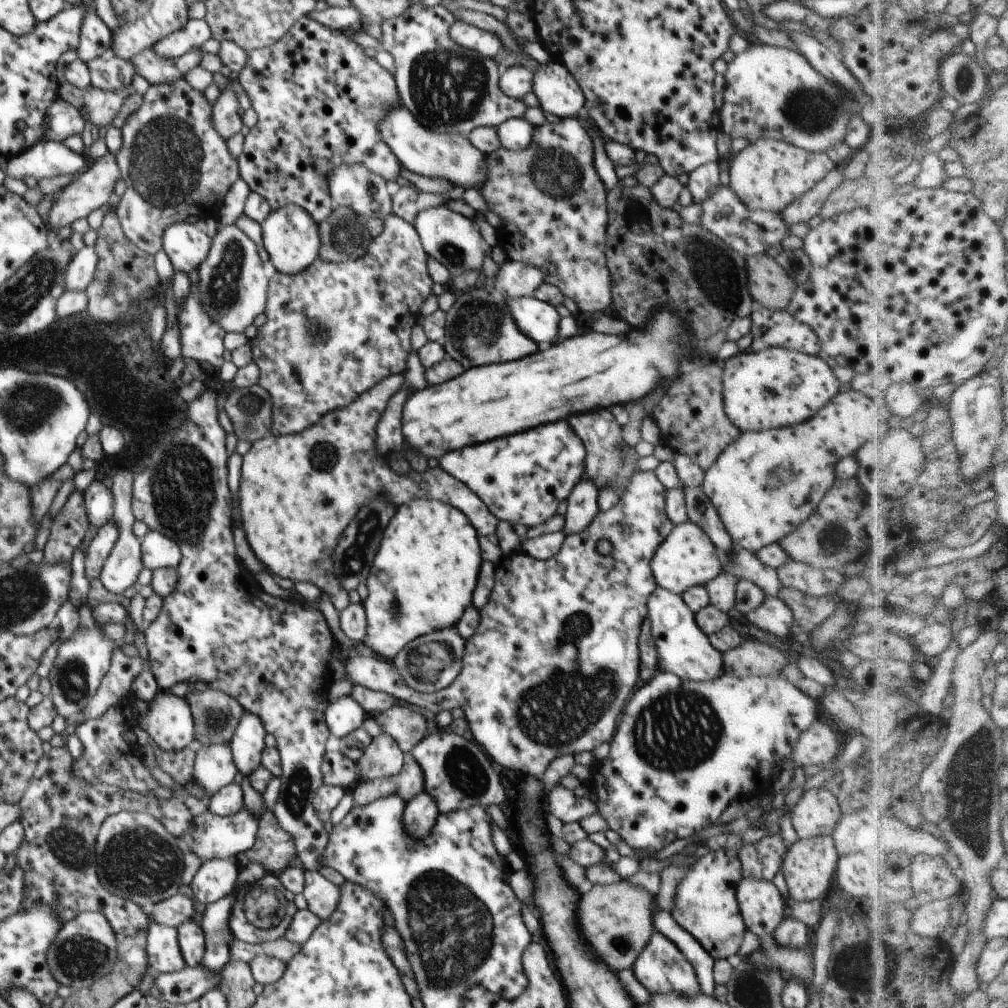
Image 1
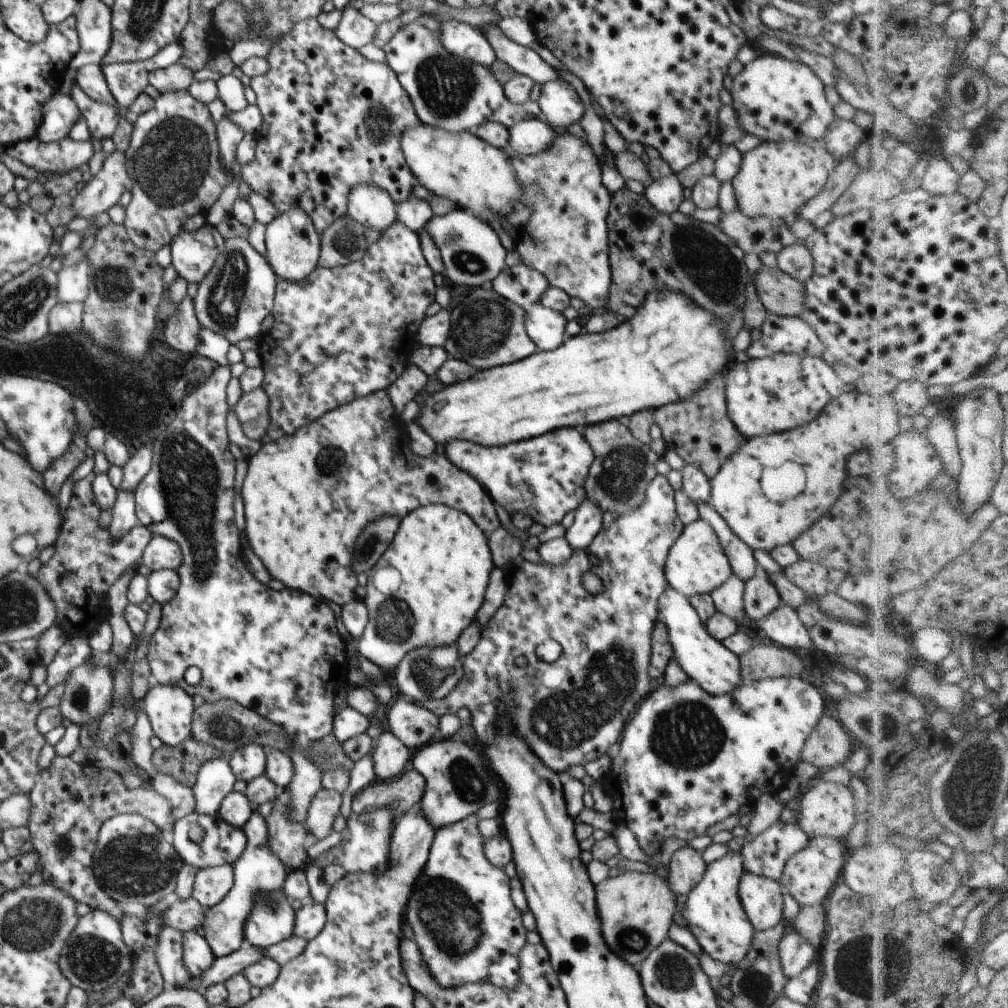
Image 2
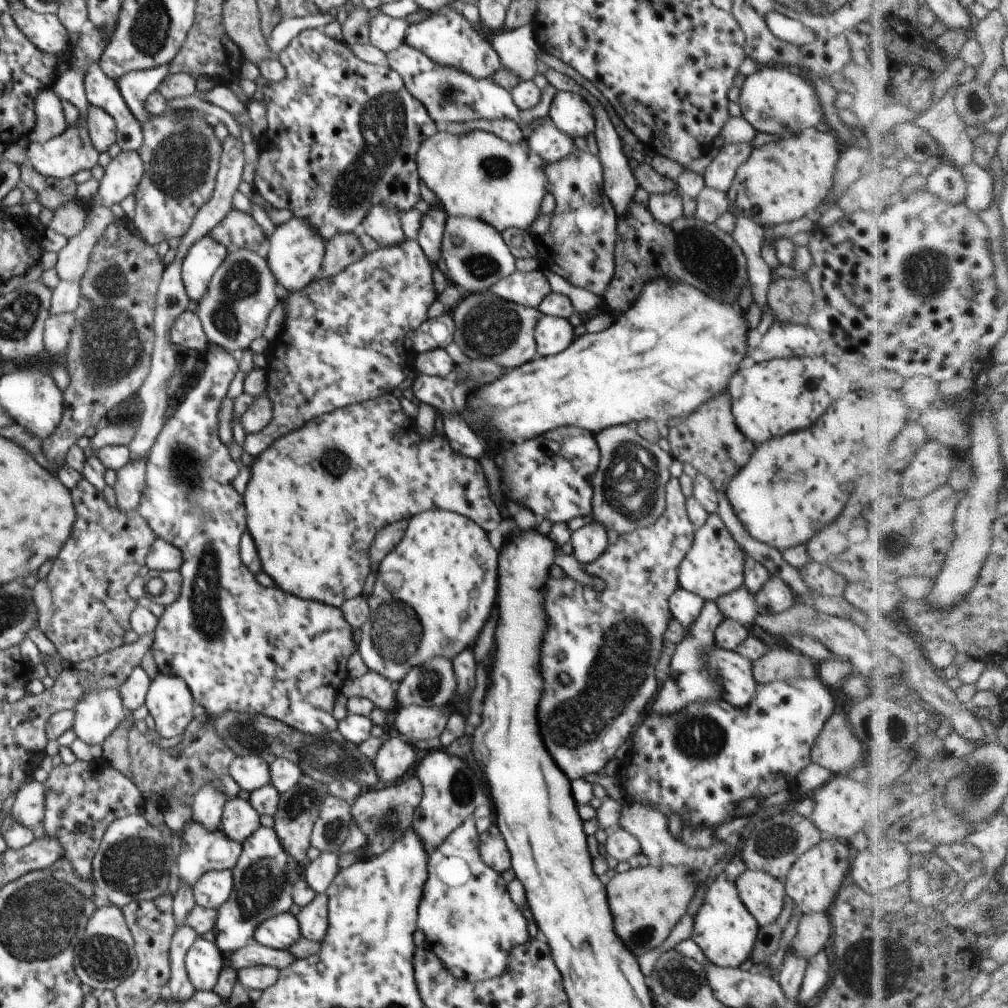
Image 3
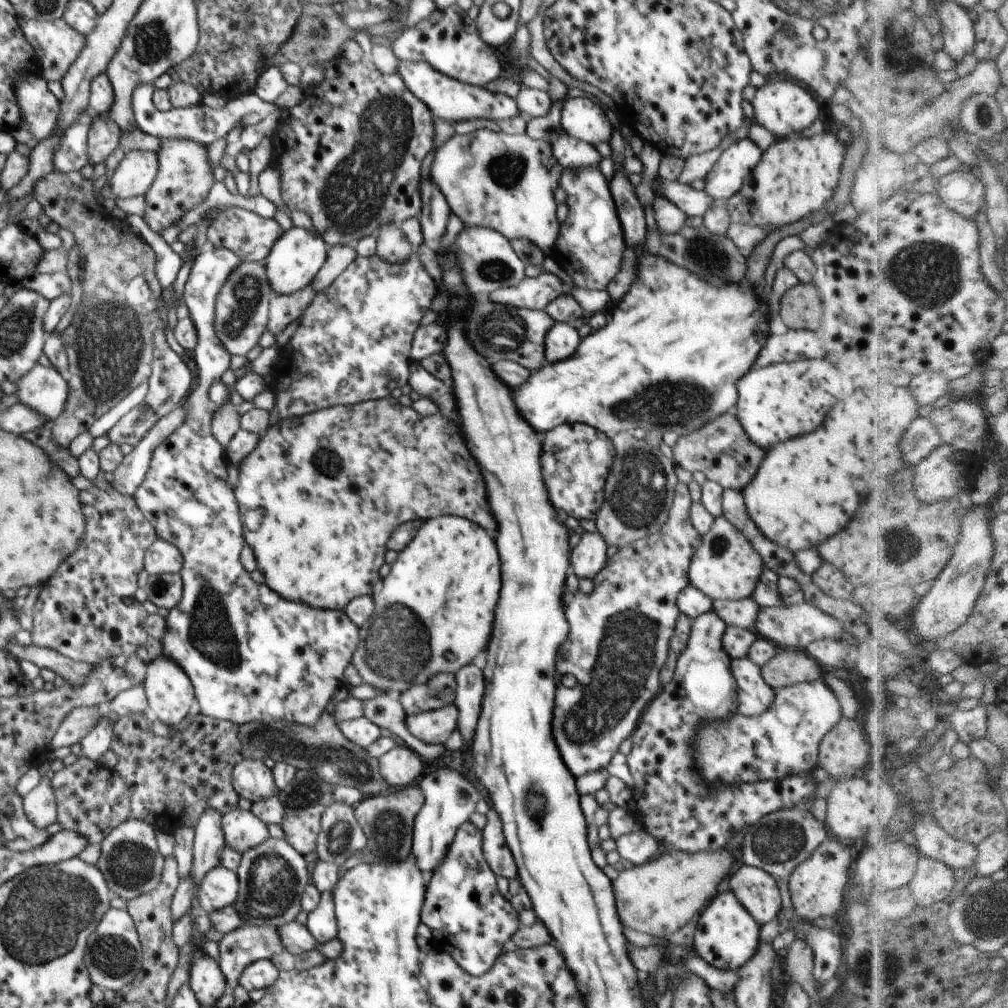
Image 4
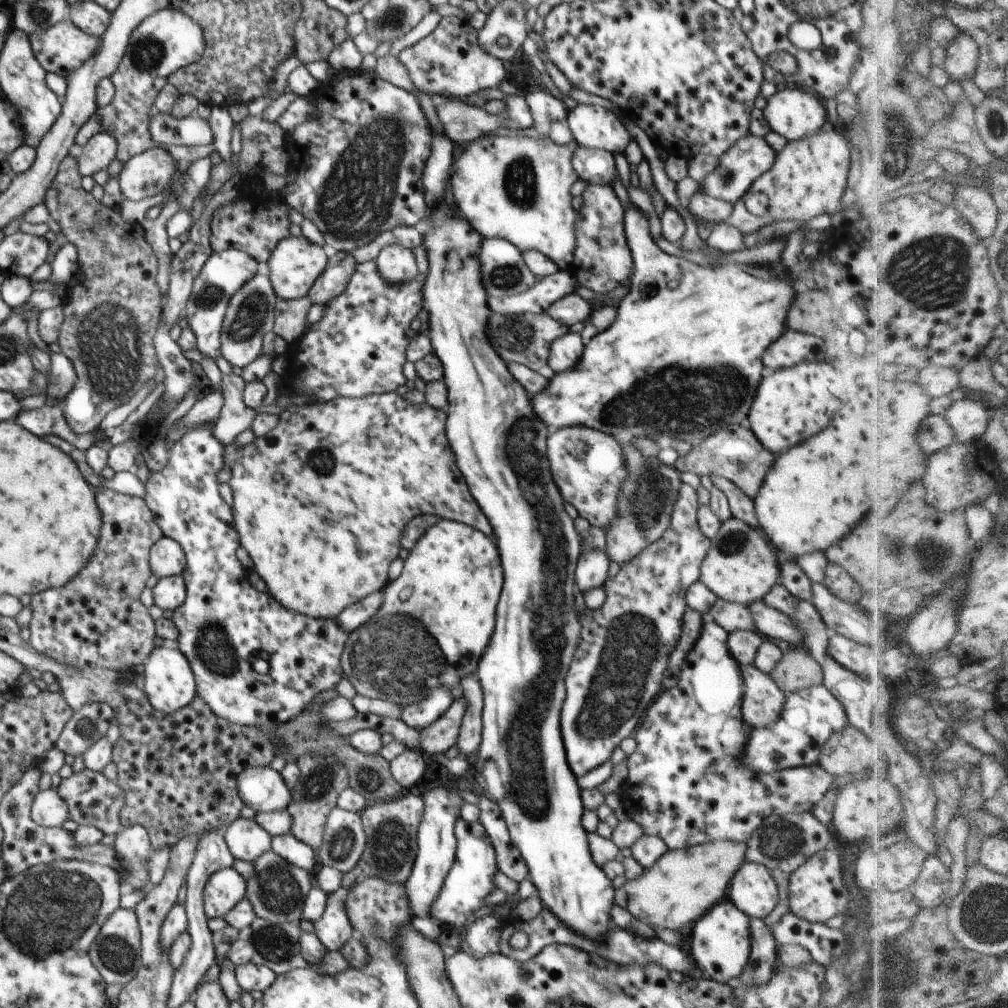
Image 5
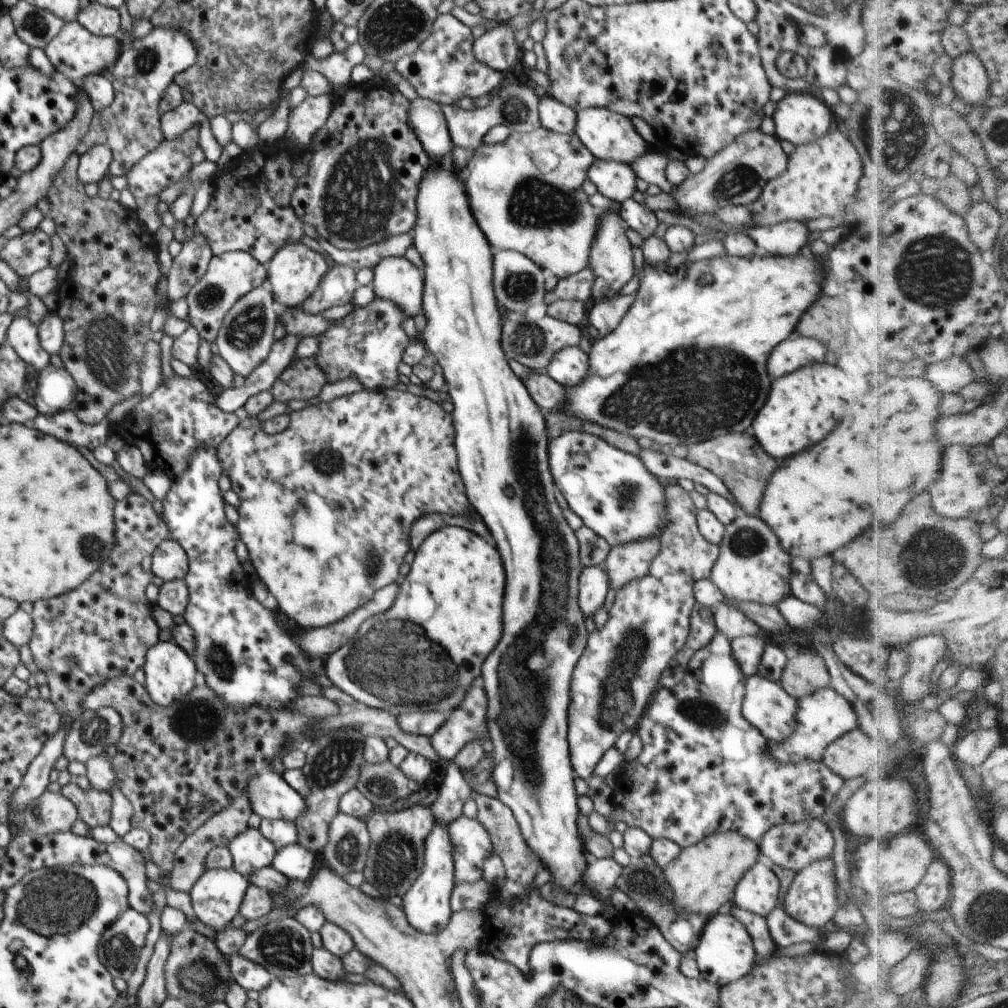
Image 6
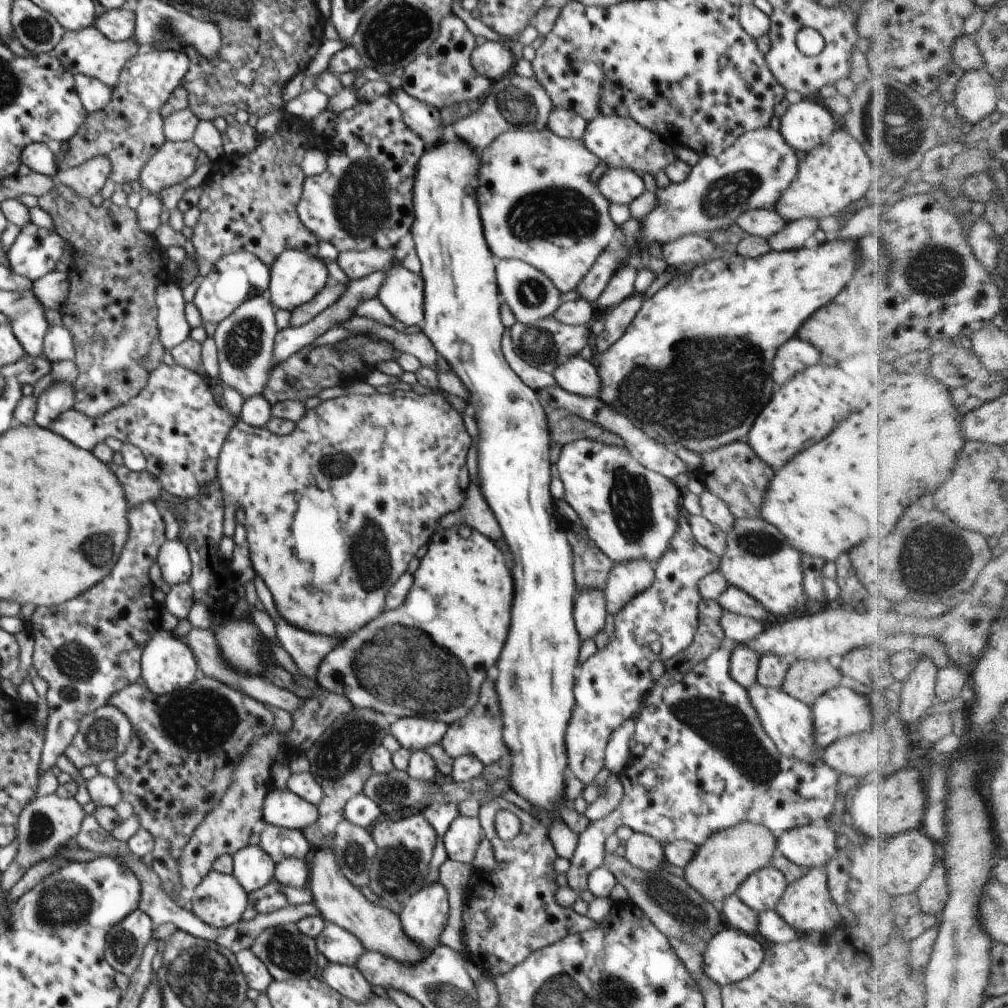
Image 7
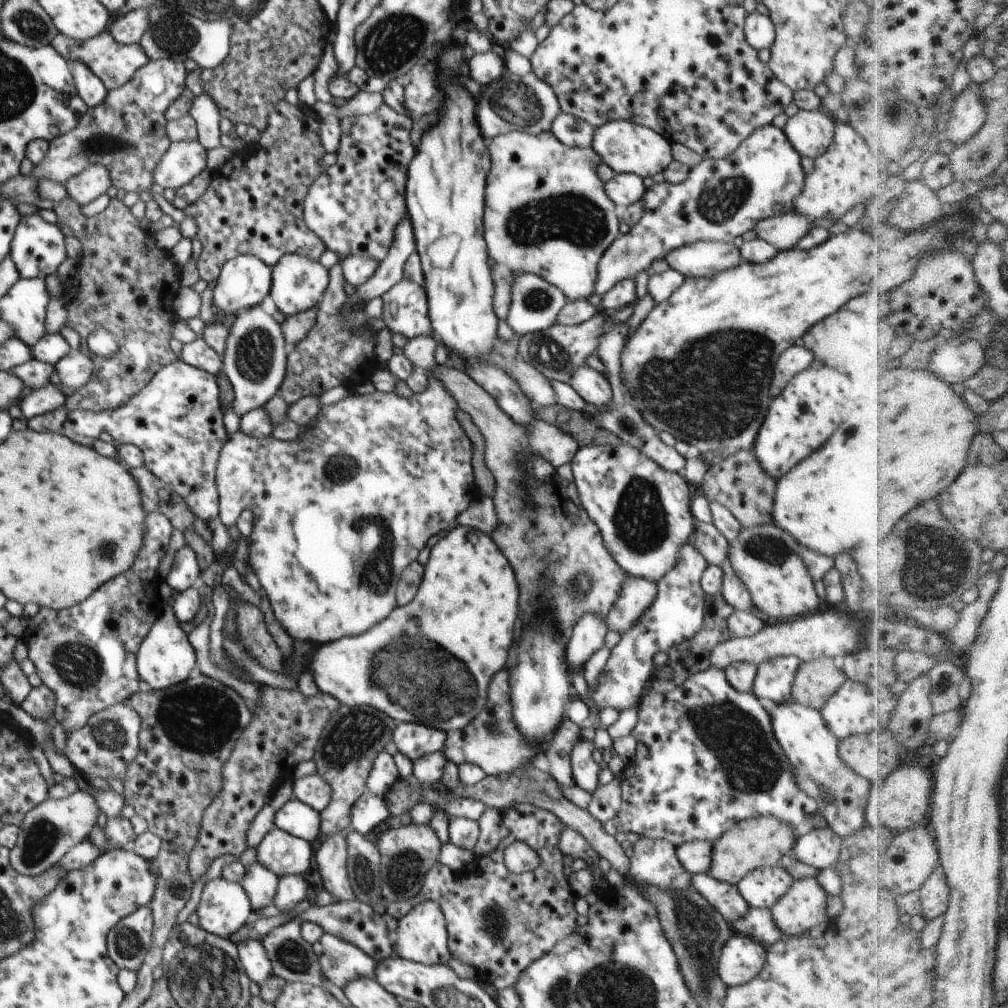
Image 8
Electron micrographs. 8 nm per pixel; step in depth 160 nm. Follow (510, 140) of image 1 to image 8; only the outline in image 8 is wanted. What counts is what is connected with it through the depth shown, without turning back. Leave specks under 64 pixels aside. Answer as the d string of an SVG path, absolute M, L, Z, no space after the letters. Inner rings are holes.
M621 173L604 182L604 190L615 206L630 207L634 202L643 199L647 189L640 176L633 173Z

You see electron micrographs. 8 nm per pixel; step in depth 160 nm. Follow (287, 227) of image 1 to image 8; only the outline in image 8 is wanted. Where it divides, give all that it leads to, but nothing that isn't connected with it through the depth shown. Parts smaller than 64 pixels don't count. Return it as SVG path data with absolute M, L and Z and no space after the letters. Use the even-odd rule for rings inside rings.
M289 253L284 254L284 257L272 267L272 288L269 295L285 317L292 317L317 307L328 286L329 270L319 261L300 254Z

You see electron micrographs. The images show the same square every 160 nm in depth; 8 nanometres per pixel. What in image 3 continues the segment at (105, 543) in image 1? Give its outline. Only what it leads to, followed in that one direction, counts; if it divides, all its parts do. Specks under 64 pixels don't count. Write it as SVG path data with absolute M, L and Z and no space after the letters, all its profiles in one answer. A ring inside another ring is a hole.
M130 459L116 471L113 486L117 506L122 510L131 511L137 508L145 487L146 461Z

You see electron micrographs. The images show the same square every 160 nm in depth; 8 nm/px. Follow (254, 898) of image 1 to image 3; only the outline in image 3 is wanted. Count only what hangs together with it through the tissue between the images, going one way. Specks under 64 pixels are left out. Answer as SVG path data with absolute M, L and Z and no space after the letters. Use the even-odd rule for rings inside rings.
M290 912L262 921L252 936L260 944L275 949L289 949L301 938L298 919Z

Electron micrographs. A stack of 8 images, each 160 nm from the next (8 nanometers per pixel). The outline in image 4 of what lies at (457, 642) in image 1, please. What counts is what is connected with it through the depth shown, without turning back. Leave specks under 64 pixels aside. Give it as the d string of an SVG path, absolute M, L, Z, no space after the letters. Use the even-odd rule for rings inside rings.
M436 673L424 684L412 685L410 690L399 694L398 697L409 717L451 705L455 702L456 687L455 675Z

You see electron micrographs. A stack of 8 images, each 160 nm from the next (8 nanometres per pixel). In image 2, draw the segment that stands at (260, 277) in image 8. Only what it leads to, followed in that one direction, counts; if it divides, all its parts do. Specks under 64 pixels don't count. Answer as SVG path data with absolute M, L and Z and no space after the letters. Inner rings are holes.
M205 224L193 232L178 233L171 244L171 263L181 280L199 282L212 270L225 240L214 225ZM217 365L213 370L211 376L202 383L197 390L188 393L182 401L182 407L174 418L174 421L168 428L166 428L166 438L168 440L156 440L154 442L154 451L152 457L152 468L148 474L138 483L134 490L135 494L135 511L140 524L149 528L149 532L154 535L160 535L180 545L183 552L183 561L176 569L179 574L180 586L174 595L166 604L161 608L161 619L157 631L151 636L148 642L147 660L153 674L154 683L161 685L180 686L192 698L193 696L202 696L206 703L213 703L220 699L230 699L236 701L238 704L256 711L261 717L267 718L274 724L280 725L286 734L293 740L293 748L288 751L291 756L293 767L295 770L294 776L287 786L291 792L291 811L289 812L290 818L295 821L301 822L305 826L307 817L307 810L309 809L311 800L314 795L321 789L322 773L313 764L307 756L307 750L312 742L324 738L326 734L333 732L333 720L335 717L334 697L340 690L348 684L349 678L349 659L350 650L347 650L347 644L338 633L336 627L336 617L332 608L322 599L317 599L308 593L302 593L296 589L285 588L277 591L273 590L268 585L260 583L258 579L248 571L245 560L243 559L243 548L240 543L240 535L238 526L234 522L234 475L236 474L235 456L229 451L228 435L226 434L226 416L228 416L229 404L227 403L227 386L230 382L230 366ZM190 666L197 666L201 670L202 678L197 685L188 685L184 681L184 672Z

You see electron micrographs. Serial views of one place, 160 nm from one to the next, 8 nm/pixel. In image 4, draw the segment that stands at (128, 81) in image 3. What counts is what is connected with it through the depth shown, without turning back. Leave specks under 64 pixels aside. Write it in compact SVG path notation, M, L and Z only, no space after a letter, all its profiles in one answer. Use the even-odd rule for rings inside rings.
M151 84L138 85L132 93L132 108L137 122L137 128L146 134L159 139L188 139L200 143L202 146L210 146L216 139L225 138L228 132L237 126L244 115L257 112L263 118L271 114L284 115L285 111L276 106L275 103L264 102L255 92L240 95L238 98L227 101L224 108L214 110L200 102L198 105L159 111L153 103L153 92L155 86Z

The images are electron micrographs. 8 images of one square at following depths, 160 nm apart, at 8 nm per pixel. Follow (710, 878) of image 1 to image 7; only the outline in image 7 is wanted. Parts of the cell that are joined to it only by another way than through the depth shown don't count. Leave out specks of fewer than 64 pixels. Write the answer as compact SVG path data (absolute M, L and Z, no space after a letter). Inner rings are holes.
M725 925L706 944L706 950L704 950L704 974L716 984L724 987L754 975L754 972L762 965L764 956L765 951L762 950L760 942L755 940L753 936Z

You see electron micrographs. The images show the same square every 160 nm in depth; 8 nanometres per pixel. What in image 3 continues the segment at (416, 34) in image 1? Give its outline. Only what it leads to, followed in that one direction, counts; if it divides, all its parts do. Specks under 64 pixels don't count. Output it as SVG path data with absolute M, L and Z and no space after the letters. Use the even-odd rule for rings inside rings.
M402 43L396 50L387 52L387 64L402 77L406 90L424 105L430 118L439 127L462 125L478 119L510 119L520 128L524 128L529 122L549 116L549 108L559 91L548 84L542 89L540 102L531 109L522 110L513 101L512 95L491 79L475 79L458 69L439 65L422 51L406 43Z

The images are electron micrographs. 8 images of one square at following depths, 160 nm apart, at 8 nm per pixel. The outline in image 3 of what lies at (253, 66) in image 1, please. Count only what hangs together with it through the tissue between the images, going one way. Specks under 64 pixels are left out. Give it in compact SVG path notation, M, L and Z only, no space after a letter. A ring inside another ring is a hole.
M322 28L303 30L276 56L284 65L287 75L284 80L270 83L264 89L264 99L270 100L267 112L268 127L266 132L256 139L260 153L259 159L255 164L255 177L253 179L254 189L258 191L258 194L261 194L263 200L270 202L274 209L291 210L294 217L300 217L308 221L326 242L338 233L357 232L363 222L363 218L366 218L373 206L384 205L392 207L400 213L422 206L416 153L420 148L421 142L436 134L439 126L430 118L424 105L406 90L402 77L389 66L378 66L361 61L349 49L349 45L325 35L322 32Z

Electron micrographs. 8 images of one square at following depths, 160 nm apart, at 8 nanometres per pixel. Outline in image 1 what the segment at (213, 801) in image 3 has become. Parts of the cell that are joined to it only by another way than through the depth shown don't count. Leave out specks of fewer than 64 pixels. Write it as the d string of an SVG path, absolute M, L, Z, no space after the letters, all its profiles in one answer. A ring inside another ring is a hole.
M229 745L198 747L193 764L193 778L204 791L206 801L223 786L234 783L238 771Z

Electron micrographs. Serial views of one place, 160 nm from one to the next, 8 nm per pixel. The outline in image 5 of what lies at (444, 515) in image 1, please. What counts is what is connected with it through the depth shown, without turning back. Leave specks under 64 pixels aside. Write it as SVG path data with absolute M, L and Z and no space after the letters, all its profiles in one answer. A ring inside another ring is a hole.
M442 519L418 539L404 561L400 576L387 583L380 610L366 626L348 634L341 654L344 678L352 683L358 695L392 699L403 707L418 704L428 690L438 687L458 690L464 677L477 672L480 657L490 642L502 587L503 568L495 540L467 524Z

